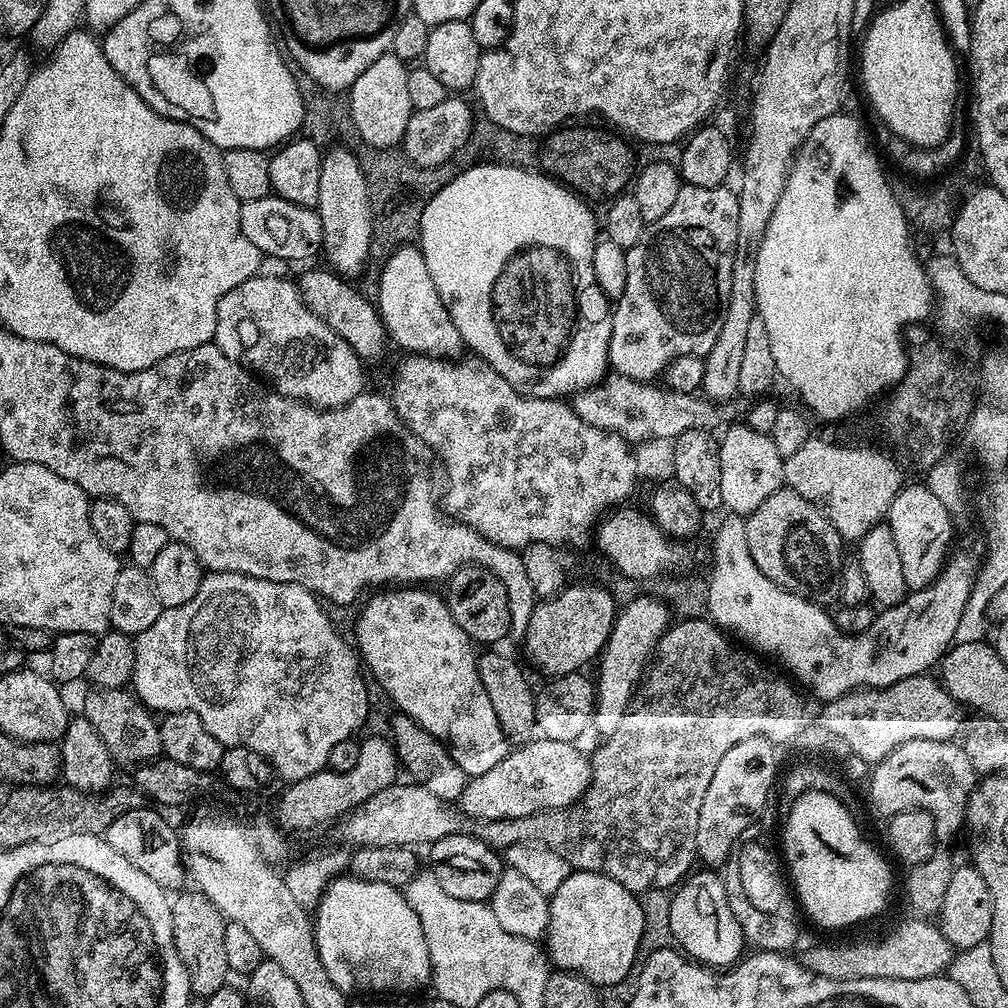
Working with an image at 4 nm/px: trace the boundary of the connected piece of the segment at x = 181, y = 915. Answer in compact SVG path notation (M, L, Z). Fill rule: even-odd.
M199 890L181 891L171 897L172 937L176 955L188 971L188 981L192 987L192 996L207 998L229 983L230 973L226 962L226 930L222 913L207 900Z

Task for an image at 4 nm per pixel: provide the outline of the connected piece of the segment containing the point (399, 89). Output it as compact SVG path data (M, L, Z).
M385 54L352 83L350 95L346 101L346 107L351 112L352 122L356 128L356 135L365 145L380 149L395 149L401 143L406 134L406 122L410 122L413 109L410 106L410 94L408 92L409 65L399 60L397 56Z

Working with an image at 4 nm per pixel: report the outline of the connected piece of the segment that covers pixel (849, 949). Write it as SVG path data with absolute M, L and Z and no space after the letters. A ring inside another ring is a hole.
M924 918L904 920L889 936L884 936L875 944L872 940L864 940L861 944L820 944L817 948L808 948L802 955L802 963L809 972L834 978L835 980L861 980L862 978L894 978L895 980L917 980L941 975L952 960L954 949L952 944L941 934L935 923Z

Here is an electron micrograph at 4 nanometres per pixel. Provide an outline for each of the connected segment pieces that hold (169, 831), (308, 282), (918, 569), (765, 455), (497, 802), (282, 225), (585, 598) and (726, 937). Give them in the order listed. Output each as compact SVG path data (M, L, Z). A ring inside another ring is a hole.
M151 807L130 810L122 814L122 818L114 818L108 827L106 839L110 846L114 846L114 850L118 850L118 854L122 854L122 858L126 858L126 862L138 866L138 870L152 878L165 893L176 894L185 887L184 880L186 881L182 840L178 832L155 812L157 809Z
M327 267L316 268L313 272L304 272L298 279L298 291L300 299L334 334L341 336L343 340L355 350L361 361L376 360L384 352L384 340L386 344L386 329L377 305L368 301L360 293L359 287L352 288L345 277L329 270Z
M905 483L900 493L890 502L886 522L898 546L898 559L902 562L902 575L909 590L933 584L949 559L948 547L952 544L950 509L939 495L935 496L924 484Z
M737 422L727 429L725 436L719 437L720 441L720 465L722 466L722 505L729 513L748 517L751 512L758 510L770 494L774 494L784 483L785 457L778 454L778 446L774 446L771 435L759 433L748 428L747 423Z
M545 738L513 747L498 766L465 783L458 801L460 811L469 820L513 820L575 804L590 786L593 773L589 757L576 748L570 741Z
M269 194L257 200L246 200L240 206L242 234L250 238L257 253L265 252L276 260L308 260L320 256L324 247L320 213L315 208L298 206L278 195Z
M588 584L565 587L555 596L541 599L530 614L530 622L522 634L524 652L548 678L580 672L583 664L591 660L593 663L604 651L617 611L618 603L604 588L591 588Z
M693 871L671 893L670 930L673 941L693 961L699 962L701 965L735 965L745 951L743 948L746 948L744 932L738 926L738 918L734 918L734 914L730 910L730 902L726 898L723 879L715 871L700 871L704 872Z

